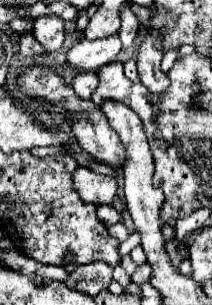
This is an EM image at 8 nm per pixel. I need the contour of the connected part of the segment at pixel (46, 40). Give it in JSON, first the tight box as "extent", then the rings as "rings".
{"extent":[34,16,64,50],"rings":[[[44,16],[34,20],[34,38],[48,50],[58,50],[64,42],[64,20],[60,16]]]}

